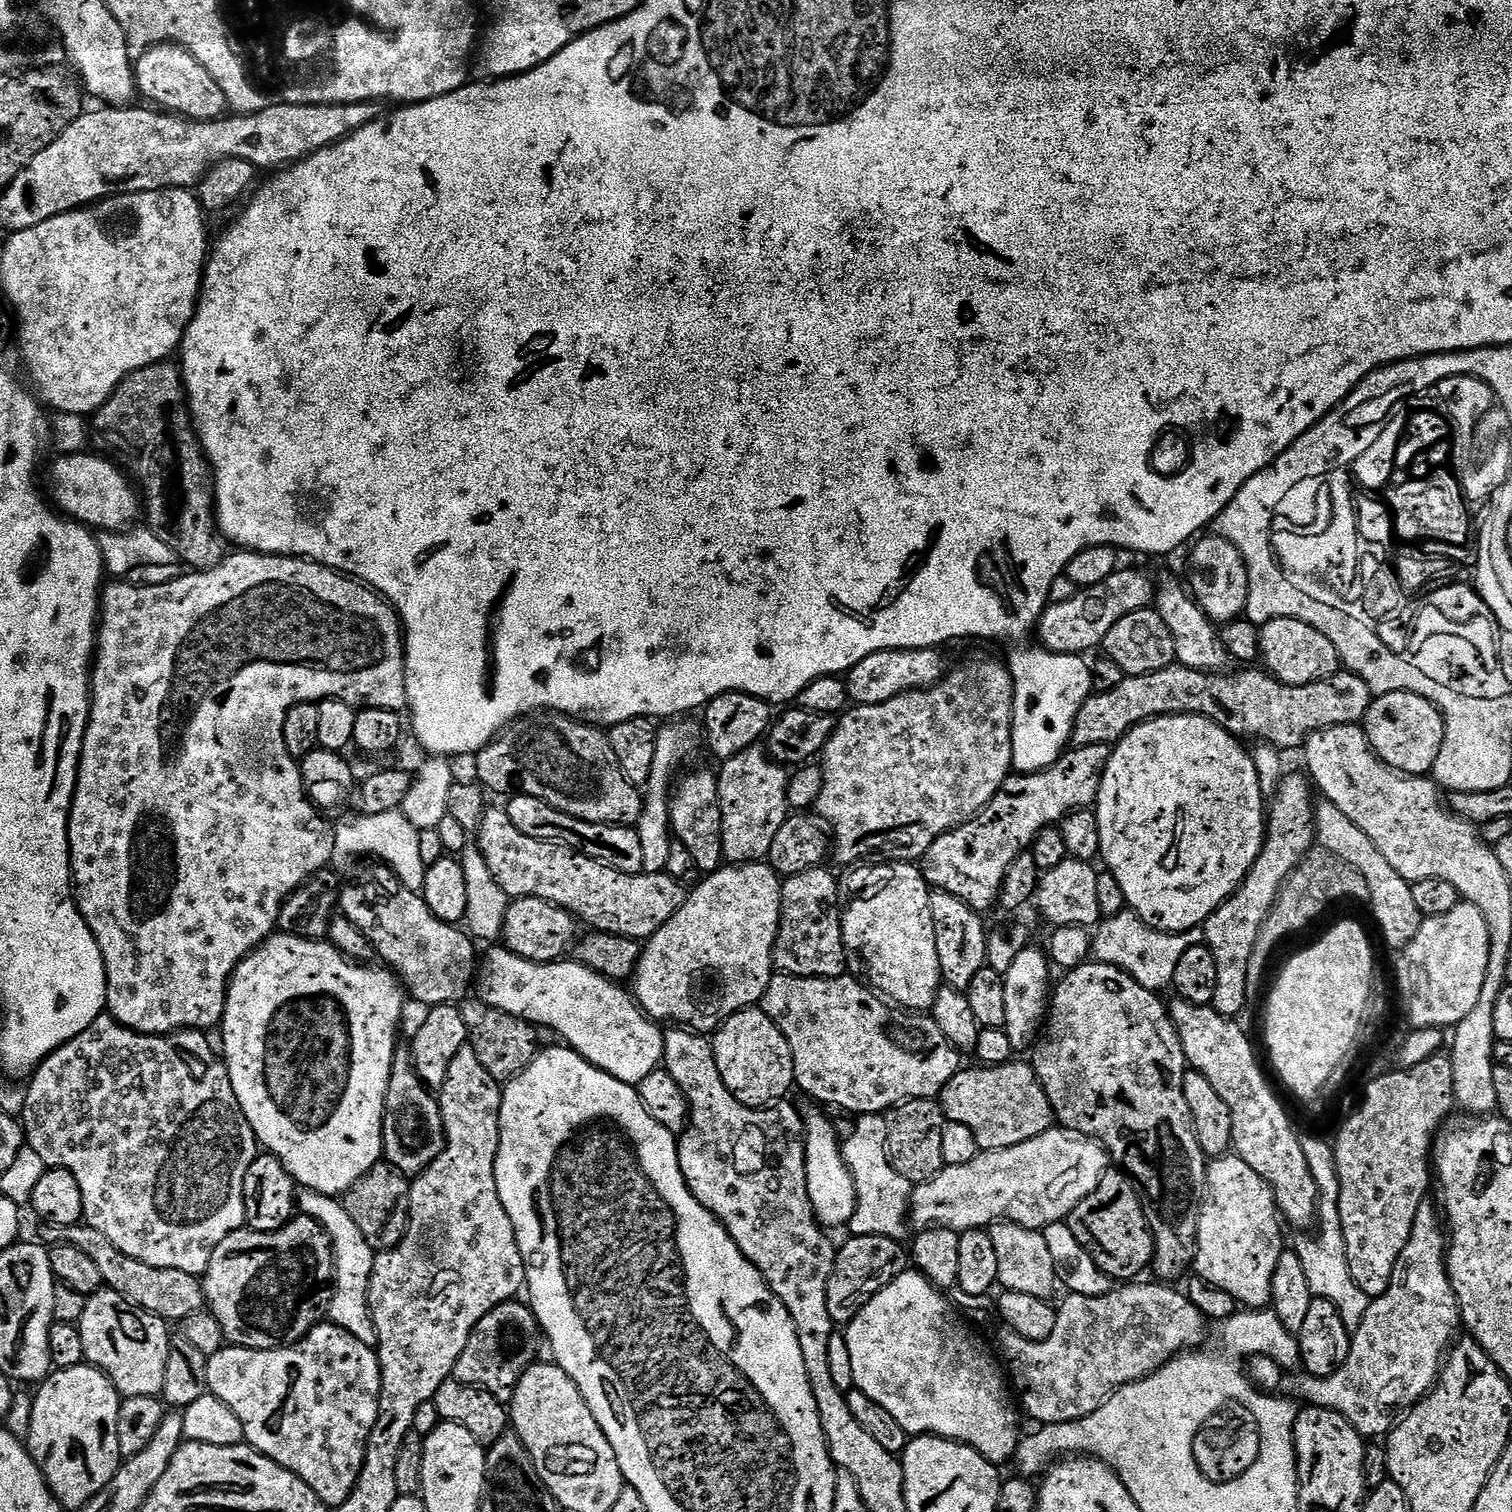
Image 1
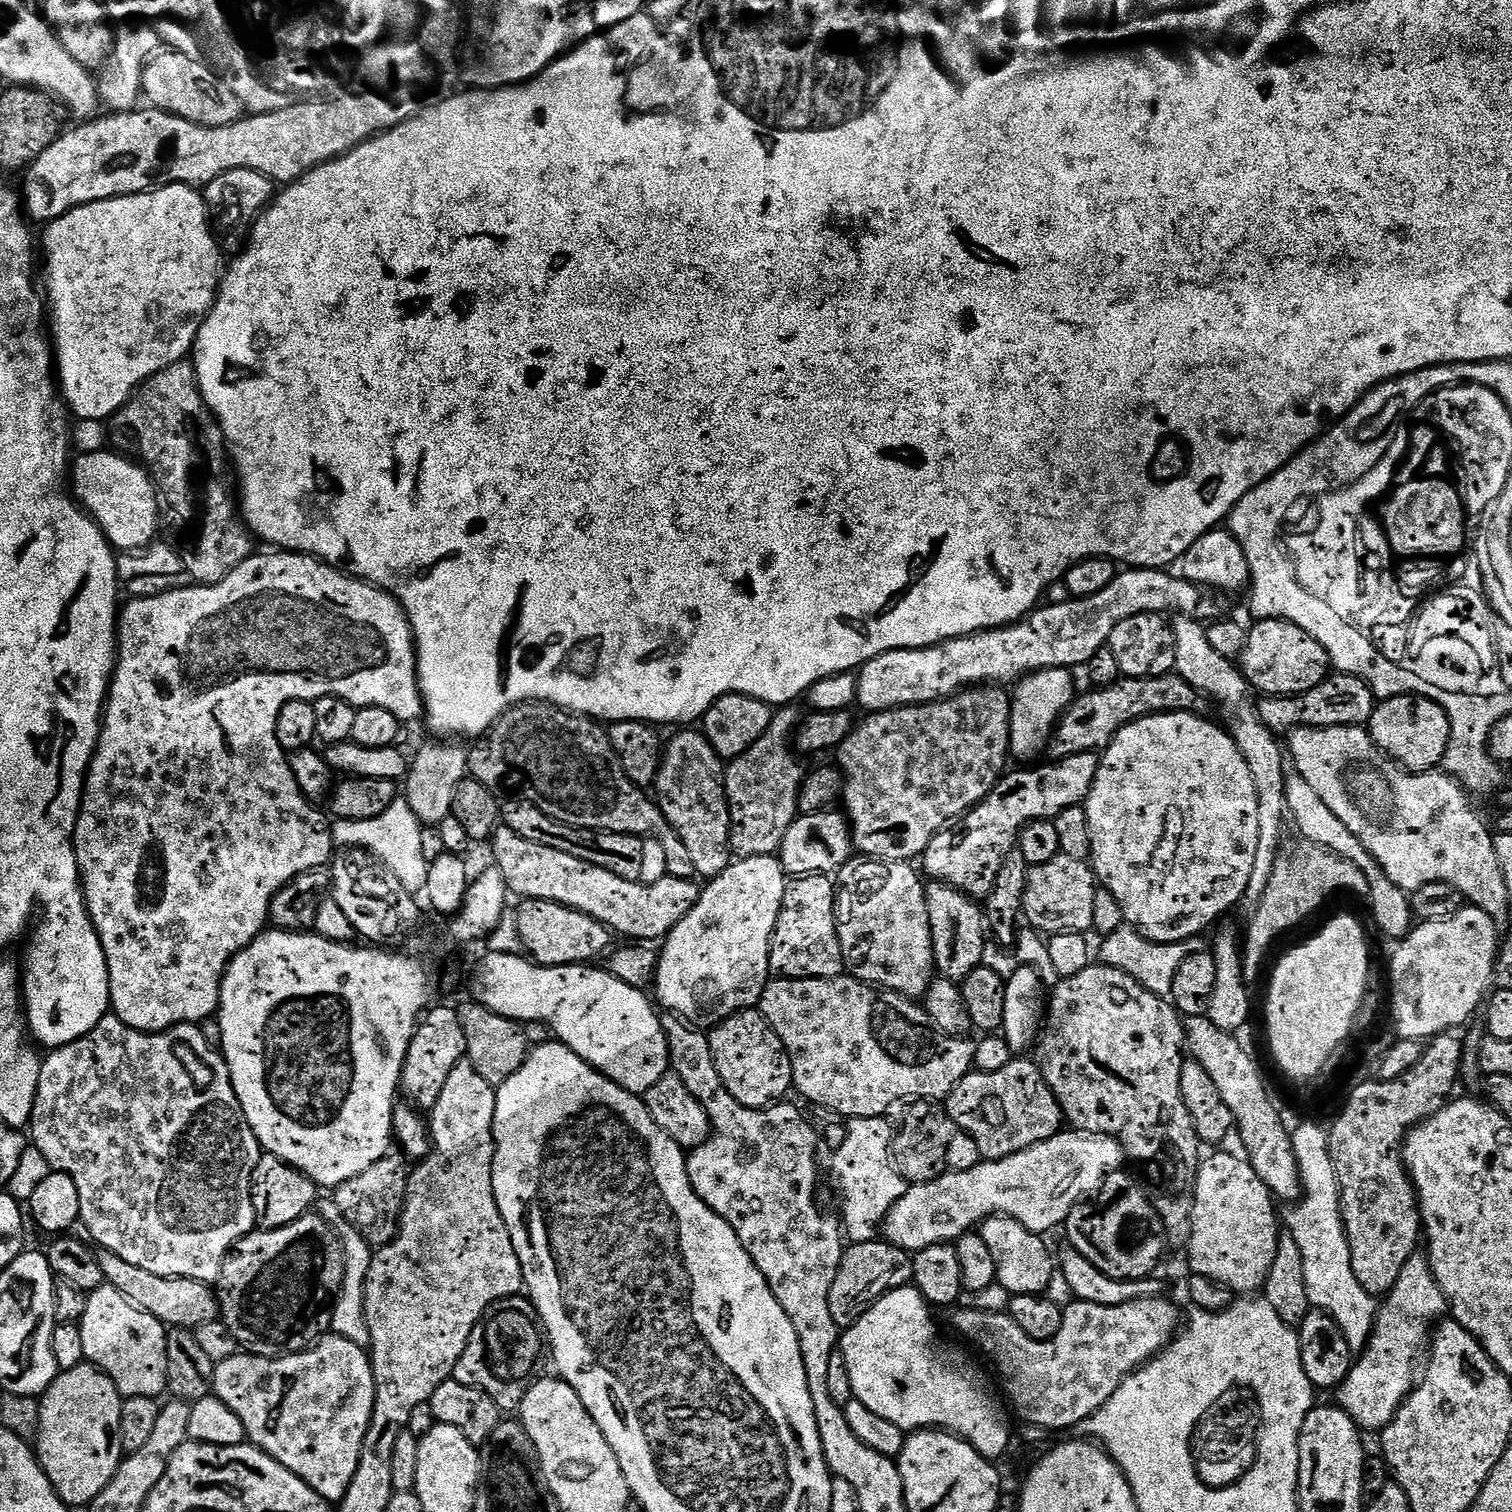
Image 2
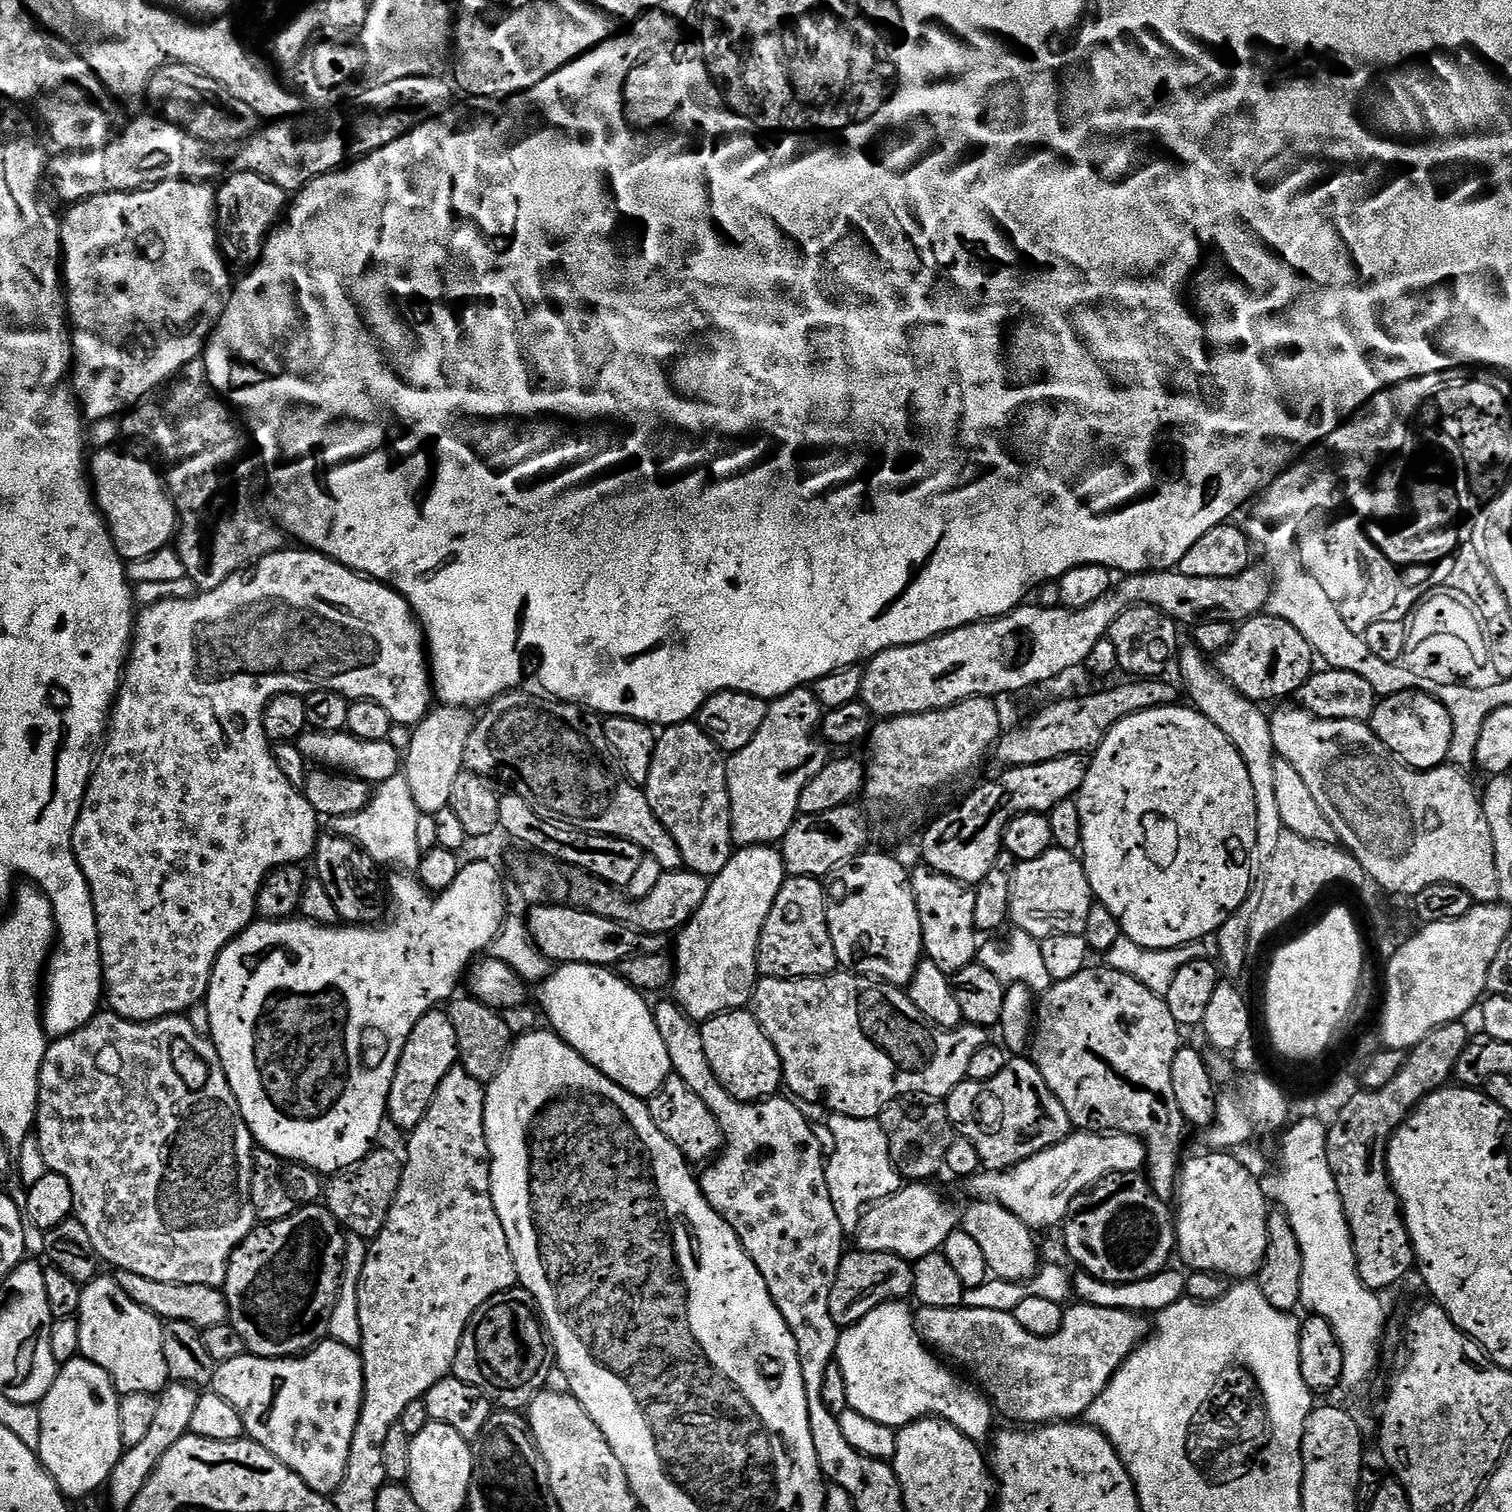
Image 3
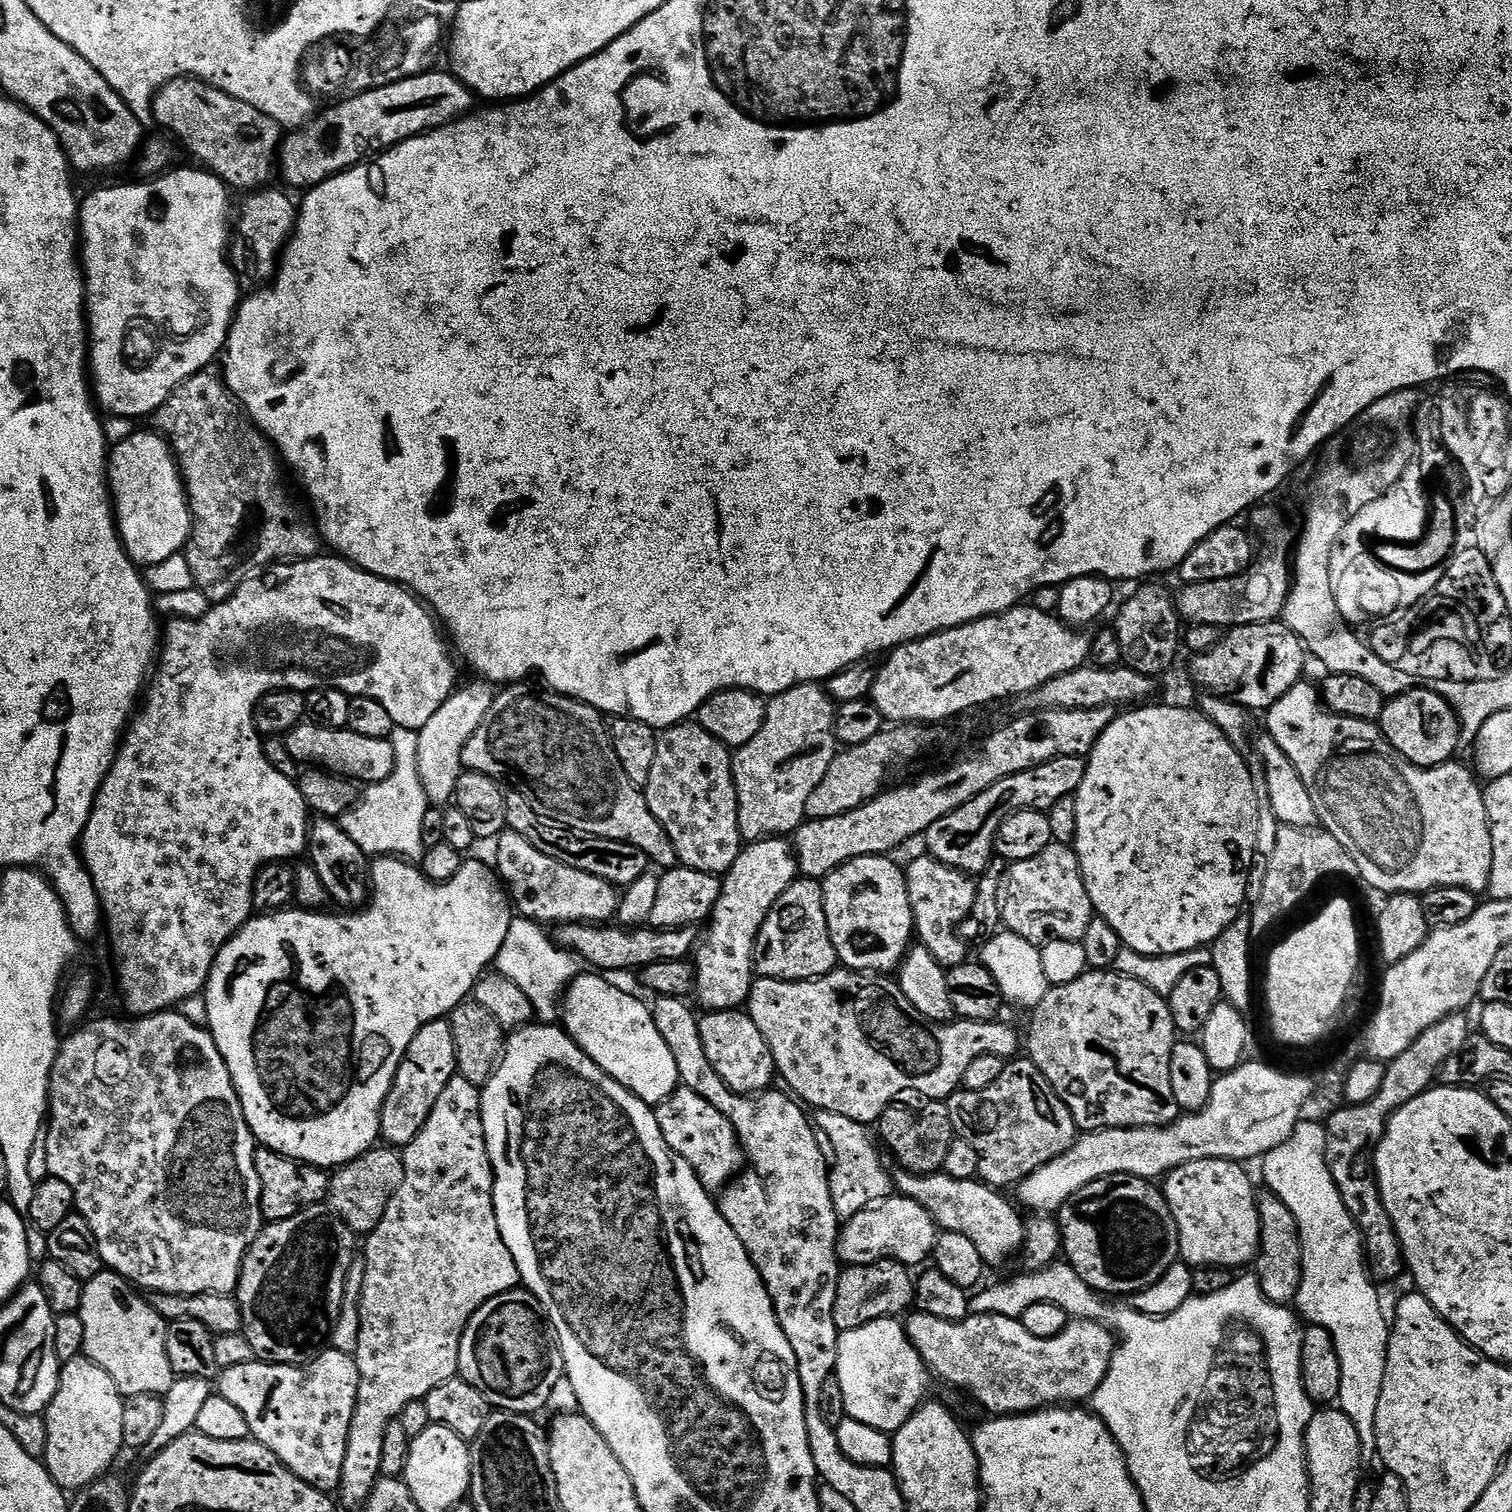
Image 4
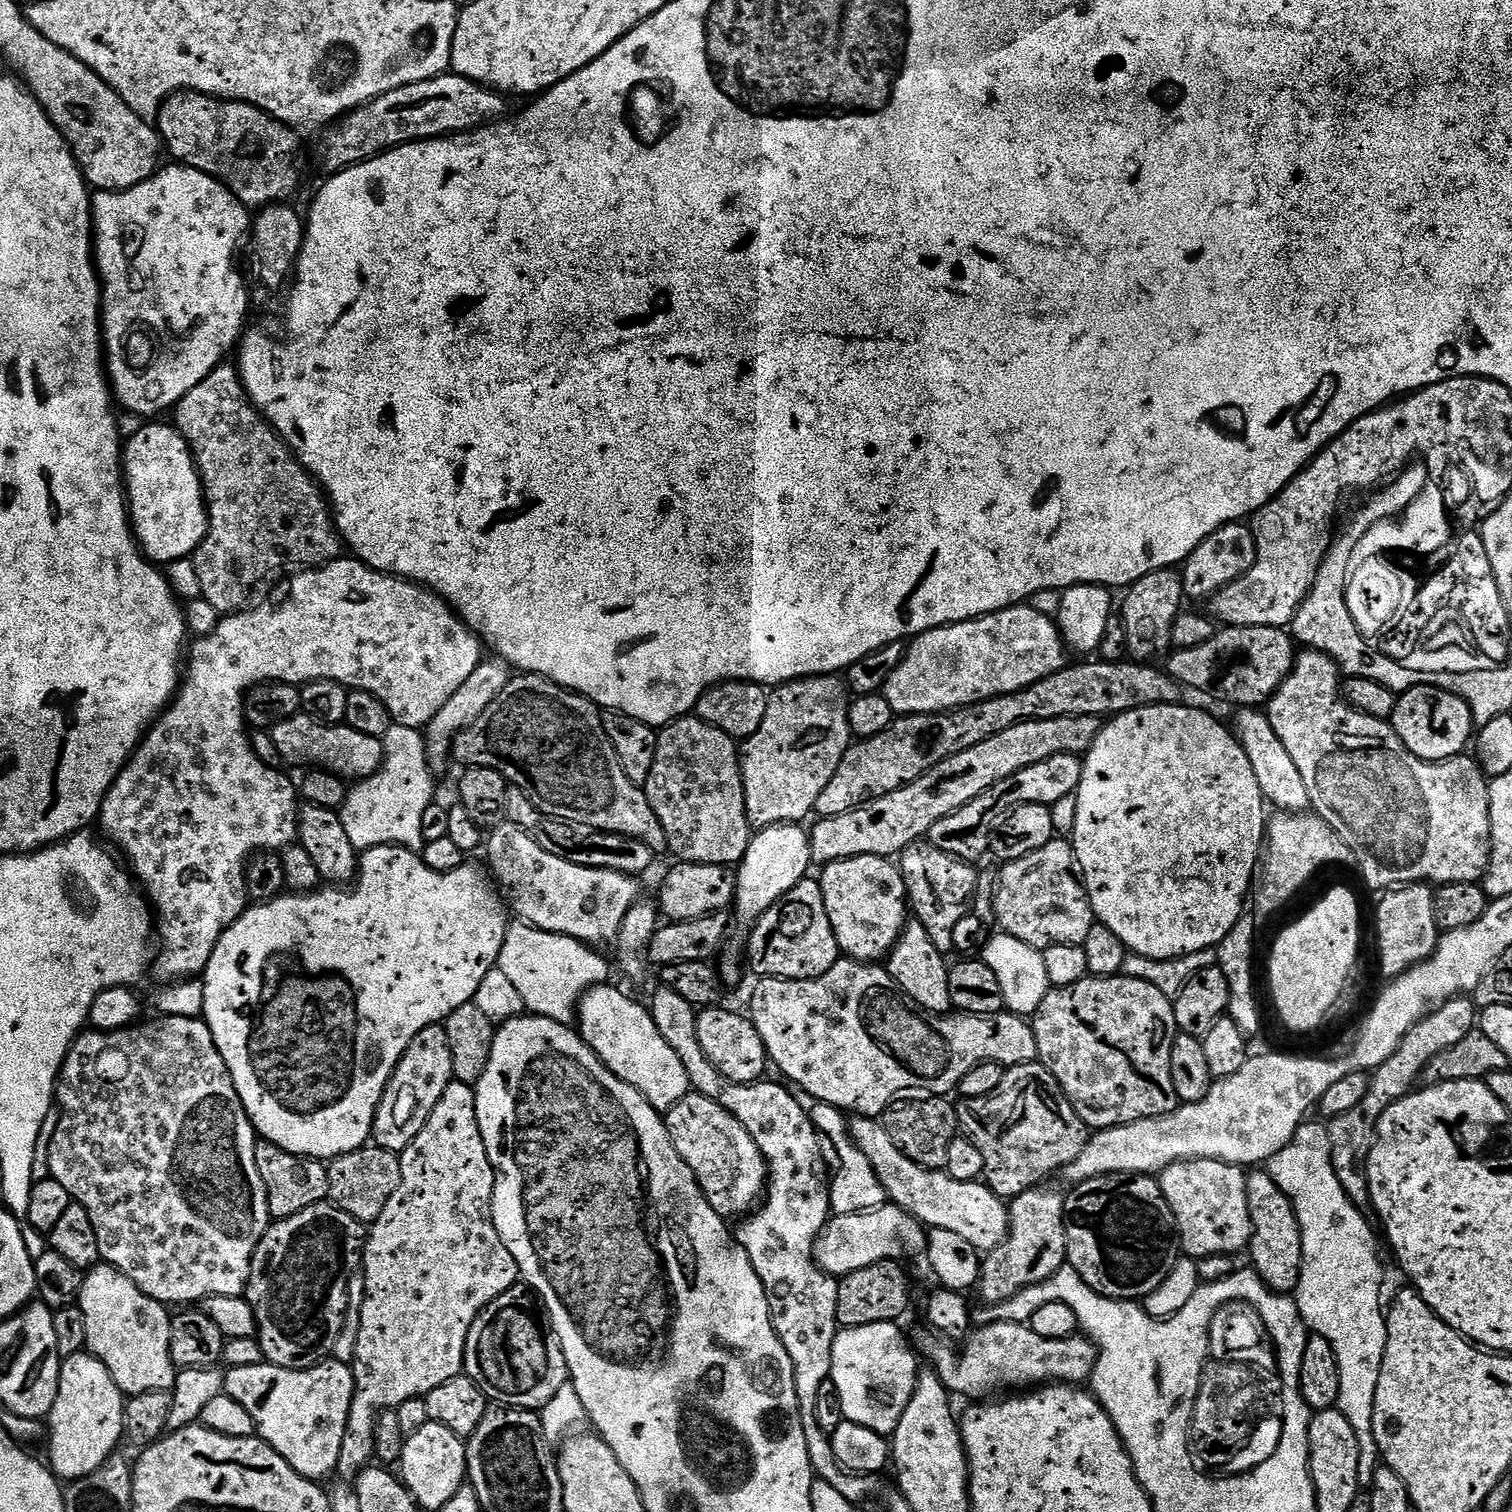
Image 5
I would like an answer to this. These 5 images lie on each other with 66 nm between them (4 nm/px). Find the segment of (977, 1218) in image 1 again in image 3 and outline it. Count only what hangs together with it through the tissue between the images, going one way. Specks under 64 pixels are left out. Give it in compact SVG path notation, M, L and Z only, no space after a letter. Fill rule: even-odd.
M1076 1130L1062 1142L1018 1162L1005 1172L977 1172L967 1181L968 1192L976 1200L993 1200L1002 1205L1033 1230L1052 1228L1067 1217L1081 1194L1116 1172L1140 1172L1145 1164L1146 1145L1136 1136ZM908 1182L899 1192L880 1203L871 1205L863 1213L860 1226L854 1233L855 1247L861 1252L885 1252L915 1262L941 1251L952 1232L958 1228L955 1212L928 1182Z

